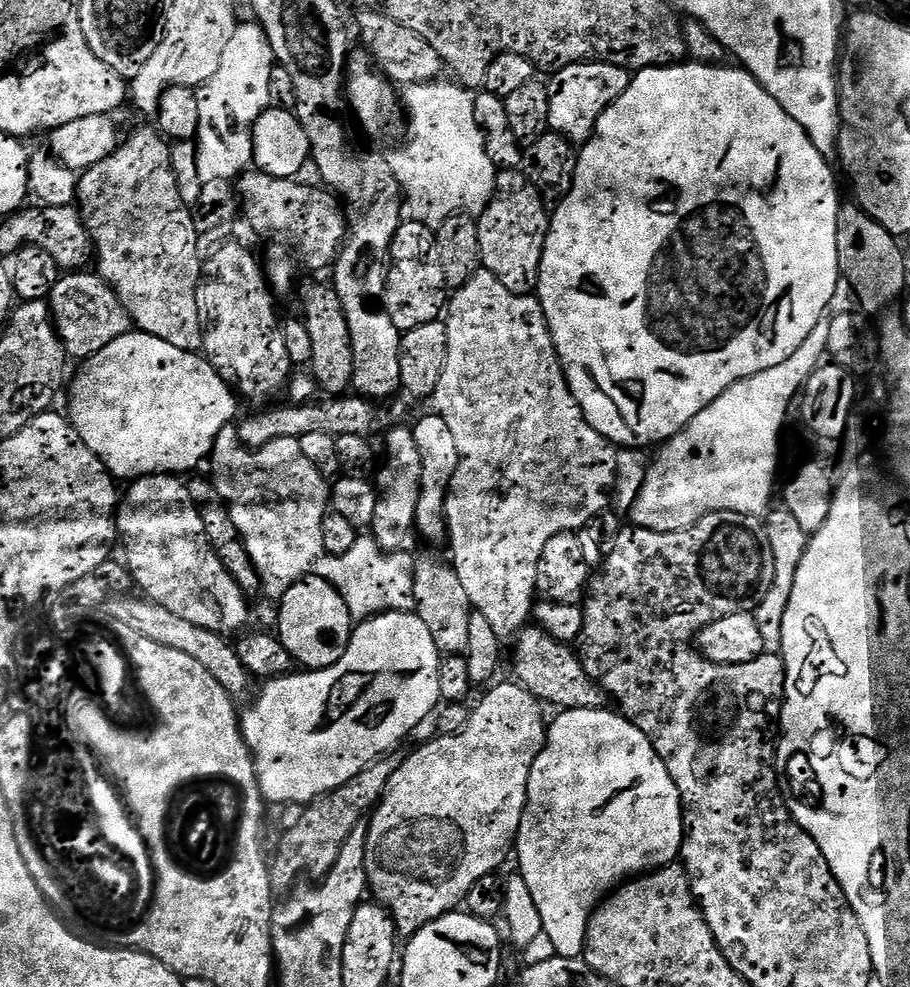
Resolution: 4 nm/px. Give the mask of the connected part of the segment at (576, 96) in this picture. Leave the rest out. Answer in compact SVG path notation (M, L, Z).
M590 60L582 64L571 64L553 71L552 80L547 81L550 118L548 127L563 136L573 146L583 146L596 132L598 118L628 88L629 69L607 64L601 60Z

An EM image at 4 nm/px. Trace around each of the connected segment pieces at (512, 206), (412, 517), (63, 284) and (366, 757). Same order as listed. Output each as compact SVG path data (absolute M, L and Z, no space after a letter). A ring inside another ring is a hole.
M504 170L496 177L496 192L488 207L478 216L478 246L480 247L480 263L483 271L494 274L506 290L519 296L531 296L537 291L540 283L540 263L544 253L544 243L548 237L550 212L546 201L536 187L525 178L523 171Z
M393 426L387 429L388 457L383 457L378 483L378 499L376 502L376 517L372 519L371 535L385 550L396 550L413 531L416 522L416 507L420 493L420 451L418 442L414 442L412 428ZM384 464L384 469L383 468Z
M88 270L61 275L52 291L50 307L56 335L60 337L65 353L71 359L73 356L76 362L98 354L98 350L110 346L110 342L130 331L128 312L117 298L116 291L98 274Z
M415 611L384 612L381 616L373 616L355 625L350 642L346 646L346 654L342 654L342 658L338 658L334 666L315 670L296 670L289 675L267 681L263 685L264 689L257 694L256 701L245 712L243 709L239 717L240 733L244 735L244 744L251 753L252 765L256 768L256 781L265 801L269 805L276 804L275 806L307 806L327 792L338 790L338 786L350 782L350 778L357 776L361 770L369 768L371 764L396 750L400 740L406 739L428 715L431 717L437 711L436 679L440 657L441 653L437 652L434 646L434 638L430 638L430 630L426 630L426 622L422 622L422 618L418 618Z

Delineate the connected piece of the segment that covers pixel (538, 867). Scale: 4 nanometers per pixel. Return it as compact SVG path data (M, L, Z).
M570 708L559 713L556 721L546 728L544 748L532 767L528 783L528 805L524 807L524 817L520 823L520 832L516 835L514 856L520 859L518 874L530 886L530 895L534 897L534 906L538 906L538 914L542 914L544 932L550 936L556 955L562 958L580 958L584 954L584 939L588 929L588 920L596 911L598 902L603 901L617 886L629 878L635 878L649 870L663 868L675 861L680 855L680 843L684 837L684 812L680 808L680 795L674 786L674 778L666 770L662 758L654 750L654 746L634 726L620 715L619 711L608 712L604 708Z

